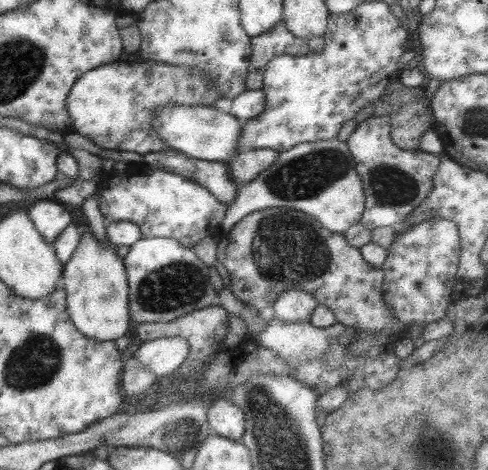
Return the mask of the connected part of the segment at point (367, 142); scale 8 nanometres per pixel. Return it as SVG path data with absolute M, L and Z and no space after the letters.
M371 116L356 124L354 131L345 140L347 152L355 162L356 175L362 183L364 209L359 223L368 230L396 227L404 221L422 199L427 197L439 158L444 155L402 150L391 141L389 128L388 117Z

